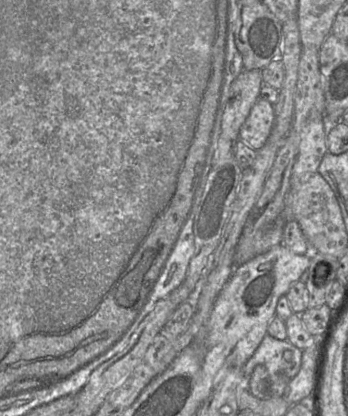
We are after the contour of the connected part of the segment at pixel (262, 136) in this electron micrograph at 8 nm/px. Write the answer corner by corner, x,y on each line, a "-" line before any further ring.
259,98
240,127
239,138
254,150
260,150
267,142
275,121
274,106

